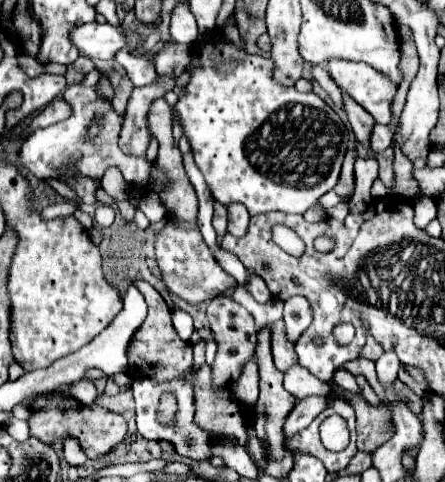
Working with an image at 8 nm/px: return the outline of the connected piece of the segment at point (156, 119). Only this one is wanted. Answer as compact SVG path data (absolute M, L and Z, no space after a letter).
M156 99L152 103L150 113L148 113L148 127L150 127L152 137L156 137L160 143L156 163L164 171L164 175L170 179L170 185L160 195L160 201L170 213L170 221L168 225L164 225L164 229L160 231L160 237L156 239L156 261L162 271L162 279L168 291L176 293L188 303L200 303L200 301L212 299L214 295L222 295L236 287L236 279L218 265L218 261L214 259L212 251L204 243L202 233L196 225L198 201L186 177L186 171L182 165L182 153L178 151L178 145L172 137L172 107L166 103L166 99Z

